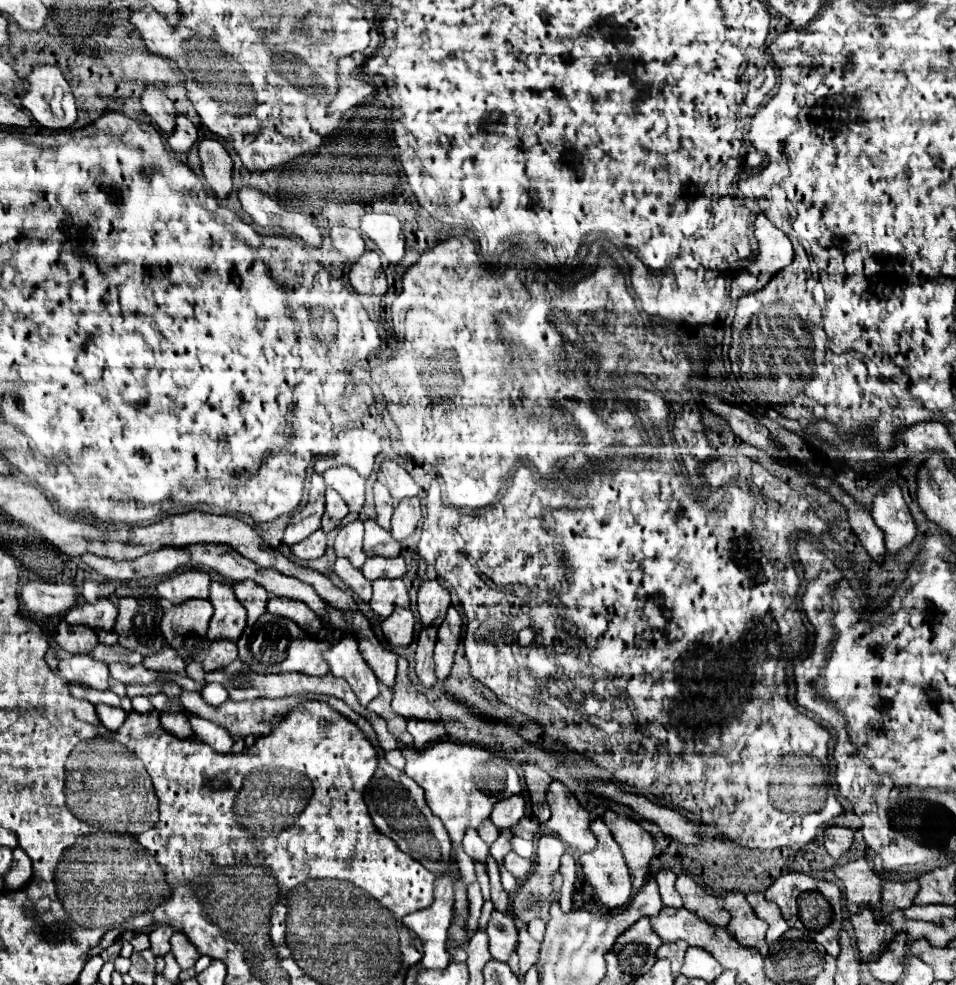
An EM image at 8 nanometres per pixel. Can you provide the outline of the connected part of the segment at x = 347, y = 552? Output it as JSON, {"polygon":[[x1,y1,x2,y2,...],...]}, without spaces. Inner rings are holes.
{"polygon":[[356,520,356,522,350,522,346,524,344,528,338,530,338,536,336,536,336,544,334,544,334,550,338,556,346,556,348,560,352,560,352,564,358,564,360,566,364,564,366,560,366,554,356,554,356,550,362,548,362,522]]}

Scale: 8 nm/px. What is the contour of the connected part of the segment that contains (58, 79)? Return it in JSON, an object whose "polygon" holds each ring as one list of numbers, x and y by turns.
{"polygon":[[34,66,28,76,26,76,26,92,22,96,22,106,32,114,32,118,52,130,52,132,58,132,58,130,66,130,66,128,72,128,74,122,76,122,76,104,74,104,74,96,70,92,70,86,68,82,64,80,62,72,58,66]]}

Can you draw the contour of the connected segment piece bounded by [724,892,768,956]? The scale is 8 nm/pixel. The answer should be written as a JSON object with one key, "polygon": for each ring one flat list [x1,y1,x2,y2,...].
{"polygon":[[728,892,726,898,724,898,724,908,726,908,726,910,730,912,730,916,732,916,732,920,730,920,730,924,728,924,728,930,732,932,732,936,734,936,742,946,746,946,746,948,756,948,762,956,766,956,766,954,768,954,768,944,766,944,766,940,764,940,764,934,766,934,768,924,764,924,764,920,760,920,760,918,752,912,752,906,748,904,746,896,744,896,742,892]]}

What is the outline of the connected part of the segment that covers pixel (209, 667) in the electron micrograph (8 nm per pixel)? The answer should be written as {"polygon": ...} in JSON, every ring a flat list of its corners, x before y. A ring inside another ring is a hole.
{"polygon":[[228,640,212,642,210,652,202,662,202,668,204,668,204,672,212,672,216,668,228,666,228,664,232,664,236,660,236,654,238,652,236,652,236,644,234,642,228,642]]}

